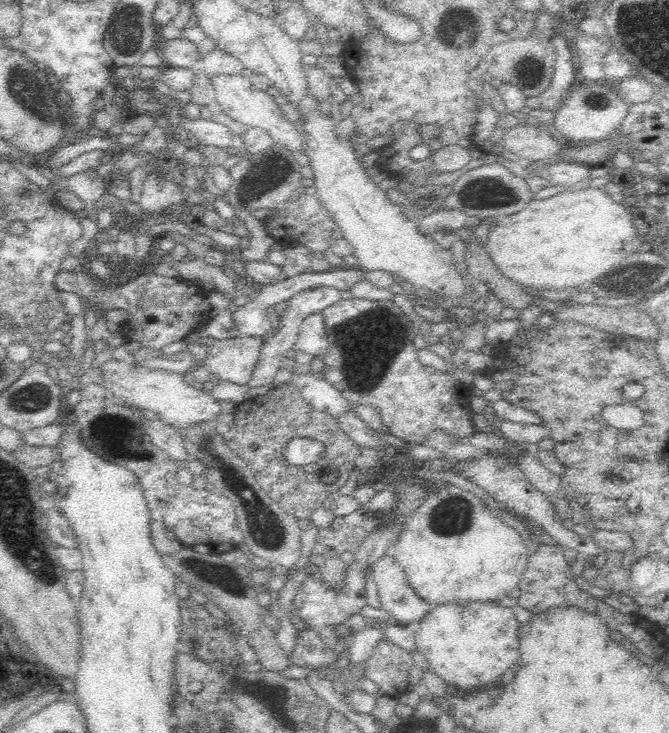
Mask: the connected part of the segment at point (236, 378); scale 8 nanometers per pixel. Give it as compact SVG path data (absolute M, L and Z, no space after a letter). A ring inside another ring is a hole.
M252 336L215 340L202 364L218 381L248 385L264 341Z

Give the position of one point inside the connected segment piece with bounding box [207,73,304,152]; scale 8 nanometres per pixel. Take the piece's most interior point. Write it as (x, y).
(236, 96)

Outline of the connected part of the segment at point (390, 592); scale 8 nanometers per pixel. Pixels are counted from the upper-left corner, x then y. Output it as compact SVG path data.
M392 556L382 557L372 567L371 576L377 586L377 595L379 596L381 607L392 618L392 623L408 625L414 621L420 621L431 610L429 602L418 597L410 588L403 568Z

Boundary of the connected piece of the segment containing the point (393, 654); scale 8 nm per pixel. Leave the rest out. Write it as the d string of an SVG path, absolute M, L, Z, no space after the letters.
M386 638L380 639L365 662L365 676L378 687L378 696L398 698L408 691L412 681L408 671L414 667L412 655Z

